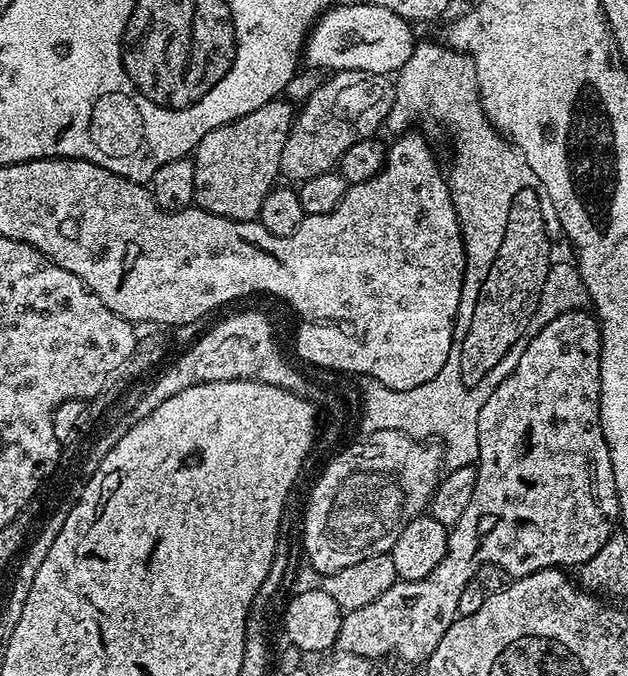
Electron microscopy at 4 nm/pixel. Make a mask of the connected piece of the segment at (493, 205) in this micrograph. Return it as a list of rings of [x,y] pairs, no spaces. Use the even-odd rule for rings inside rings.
[[[428,40],[425,44],[424,41],[417,43],[410,58],[400,67],[395,77],[392,113],[386,121],[387,131],[392,131],[392,134],[403,133],[409,127],[408,115],[411,112],[425,112],[434,123],[448,128],[449,134],[453,136],[452,148],[456,153],[452,156],[452,169],[449,167],[446,175],[448,189],[460,219],[460,233],[464,236],[464,281],[456,311],[460,328],[454,326],[452,336],[460,336],[461,343],[466,339],[466,330],[470,330],[470,318],[474,318],[474,306],[478,302],[478,294],[482,291],[482,282],[486,282],[494,266],[494,258],[502,246],[502,238],[506,234],[506,218],[510,214],[510,202],[514,202],[514,194],[518,194],[518,190],[533,187],[537,179],[534,170],[530,170],[524,153],[519,152],[512,141],[507,136],[501,136],[488,121],[488,115],[480,105],[476,63],[464,52],[455,52],[443,42],[435,44],[434,41]]]

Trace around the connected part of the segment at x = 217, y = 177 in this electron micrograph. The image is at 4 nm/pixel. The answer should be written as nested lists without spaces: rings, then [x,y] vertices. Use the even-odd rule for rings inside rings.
[[[277,98],[205,134],[191,157],[195,203],[222,218],[256,220],[262,202],[273,191],[275,180],[280,176],[282,146],[286,146],[293,119],[293,105]]]

